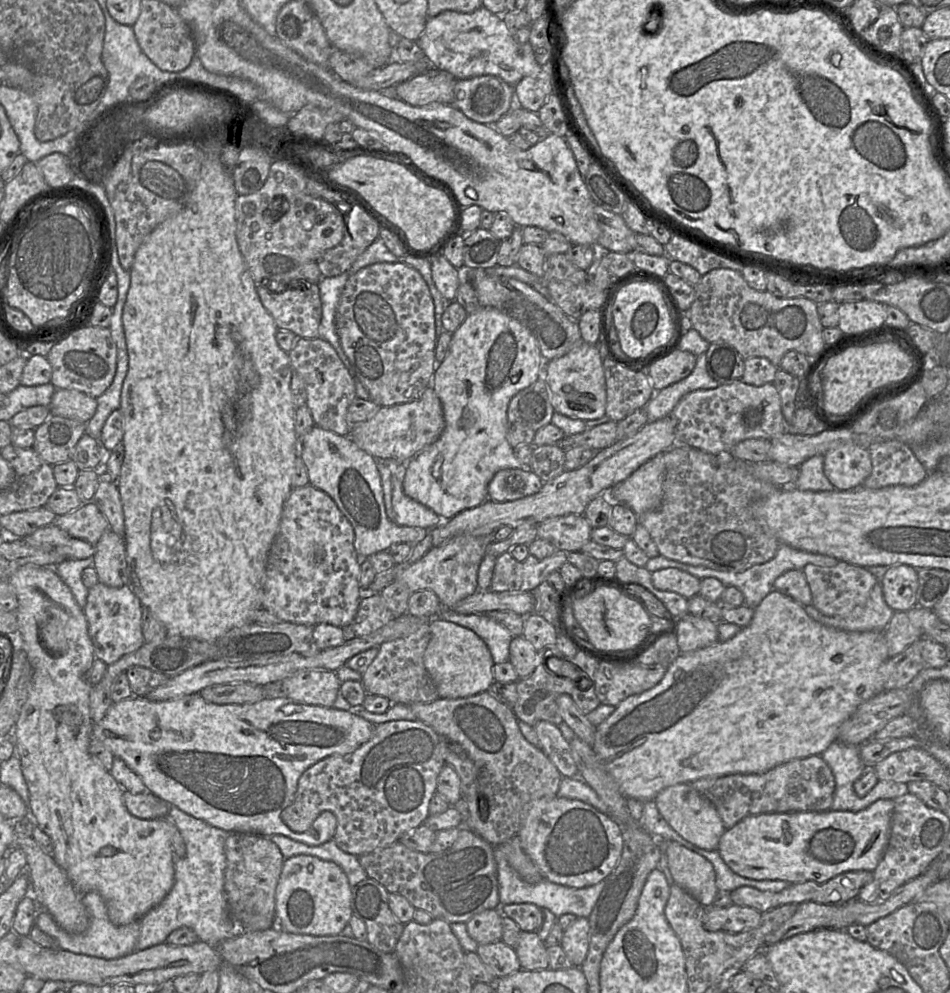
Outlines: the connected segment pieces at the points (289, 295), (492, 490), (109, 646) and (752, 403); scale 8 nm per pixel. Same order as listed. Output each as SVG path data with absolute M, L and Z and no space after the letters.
M307 280L292 283L283 292L274 292L263 283L257 283L257 294L264 308L273 317L279 330L291 331L298 339L319 337L319 325L322 318L322 305L319 286Z
M508 468L499 470L487 487L488 499L506 502L537 493L544 482L531 470Z
M97 582L89 588L83 608L95 658L110 665L123 655L139 649L144 638L141 628L143 606L130 585L111 587Z
M735 380L714 389L696 390L682 397L672 414L677 420L676 444L697 448L710 454L729 453L744 440L771 440L787 431L780 396L773 383L752 386Z

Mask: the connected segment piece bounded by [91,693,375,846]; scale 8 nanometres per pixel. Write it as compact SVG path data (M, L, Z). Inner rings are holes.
M194 693L182 698L161 702L150 701L145 696L132 696L120 702L112 703L102 721L93 723L91 737L92 740L102 742L109 748L115 757L122 759L131 770L141 777L147 790L165 801L169 806L175 806L185 813L225 831L240 834L255 834L264 837L282 835L308 846L319 846L334 838L337 828L337 819L332 812L324 811L314 821L312 827L317 832L317 837L308 833L297 833L292 831L283 822L281 814L286 807L293 803L298 781L309 767L333 755L346 755L352 753L372 737L374 727L375 725L350 712L334 708L305 705L287 697L263 699L251 704L218 705L207 702L199 693Z

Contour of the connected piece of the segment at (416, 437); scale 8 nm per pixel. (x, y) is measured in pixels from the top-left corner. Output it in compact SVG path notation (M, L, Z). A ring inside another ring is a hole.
M432 387L420 398L403 404L380 407L369 420L352 425L349 438L377 461L406 464L432 445L444 430L445 421L441 401Z

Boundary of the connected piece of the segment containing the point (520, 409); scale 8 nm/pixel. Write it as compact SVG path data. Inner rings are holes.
M537 379L516 393L507 409L509 423L520 423L535 432L551 423L553 413L550 393L544 379Z

